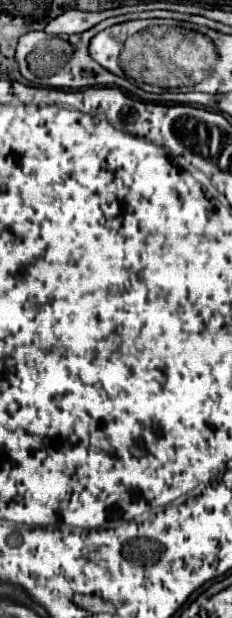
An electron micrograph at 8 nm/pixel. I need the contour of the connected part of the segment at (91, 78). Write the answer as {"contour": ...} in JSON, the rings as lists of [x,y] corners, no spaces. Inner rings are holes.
{"contour":[[[92,27],[90,31],[78,33],[78,35],[46,35],[44,31],[26,33],[18,39],[18,47],[16,47],[18,71],[34,87],[84,89],[84,87],[110,85],[110,87],[124,89],[134,97],[140,97],[142,91],[138,87],[134,87],[128,79],[110,75],[110,71],[104,71],[104,67],[100,67],[98,63],[94,63],[94,59],[90,59],[88,43],[94,35],[96,35],[96,27]]]}

